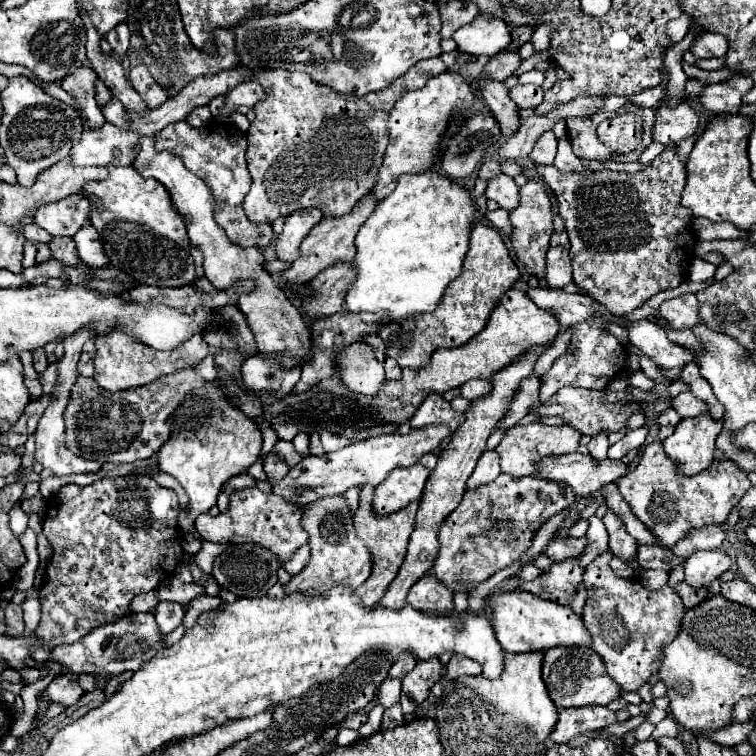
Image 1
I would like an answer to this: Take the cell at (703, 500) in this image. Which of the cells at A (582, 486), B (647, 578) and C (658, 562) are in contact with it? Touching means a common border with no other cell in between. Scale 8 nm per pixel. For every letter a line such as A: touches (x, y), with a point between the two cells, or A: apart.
A: touches (624, 474)
B: apart
C: touches (663, 545)

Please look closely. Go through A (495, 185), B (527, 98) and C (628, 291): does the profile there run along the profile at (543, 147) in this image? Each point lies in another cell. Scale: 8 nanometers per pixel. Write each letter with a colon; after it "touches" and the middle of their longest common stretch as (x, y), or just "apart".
A: apart
B: apart
C: touches (542, 163)

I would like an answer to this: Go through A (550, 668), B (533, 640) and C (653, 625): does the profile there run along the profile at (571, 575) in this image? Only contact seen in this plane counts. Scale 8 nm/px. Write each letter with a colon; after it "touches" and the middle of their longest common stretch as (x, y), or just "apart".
A: apart
B: touches (550, 600)
C: touches (586, 593)

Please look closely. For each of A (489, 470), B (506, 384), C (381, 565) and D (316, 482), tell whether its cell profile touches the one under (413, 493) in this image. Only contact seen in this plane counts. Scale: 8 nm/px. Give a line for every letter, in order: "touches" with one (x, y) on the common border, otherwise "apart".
A: apart
B: touches (424, 487)
C: touches (388, 514)
D: touches (393, 471)

